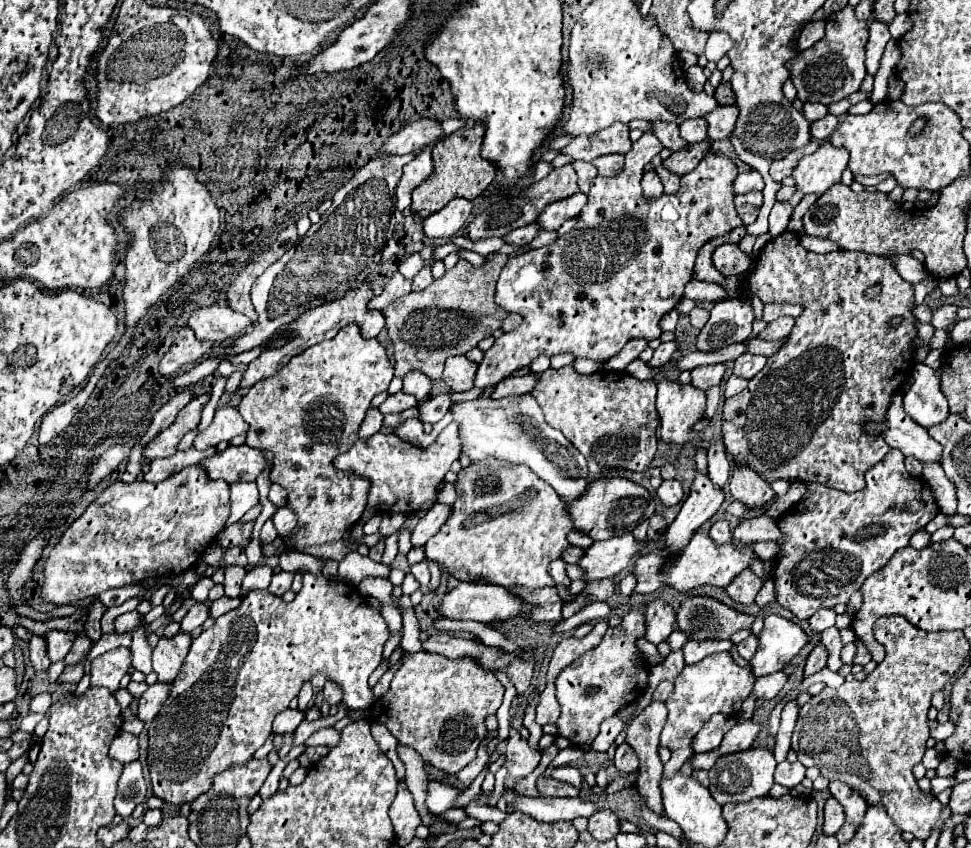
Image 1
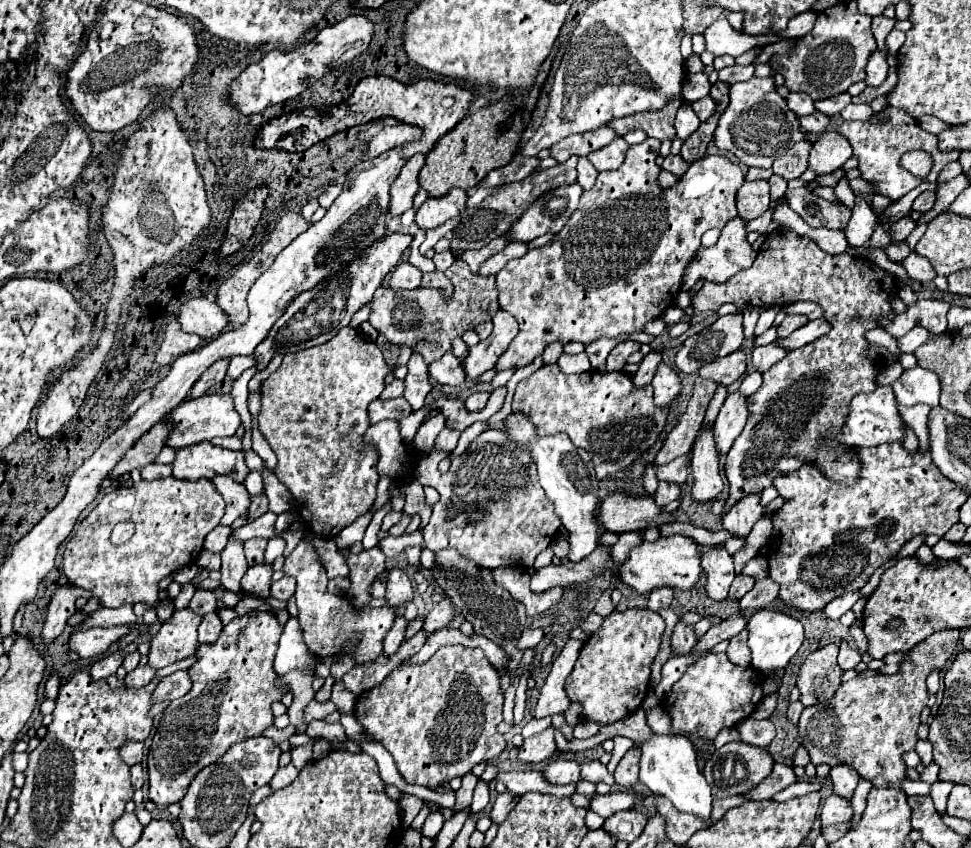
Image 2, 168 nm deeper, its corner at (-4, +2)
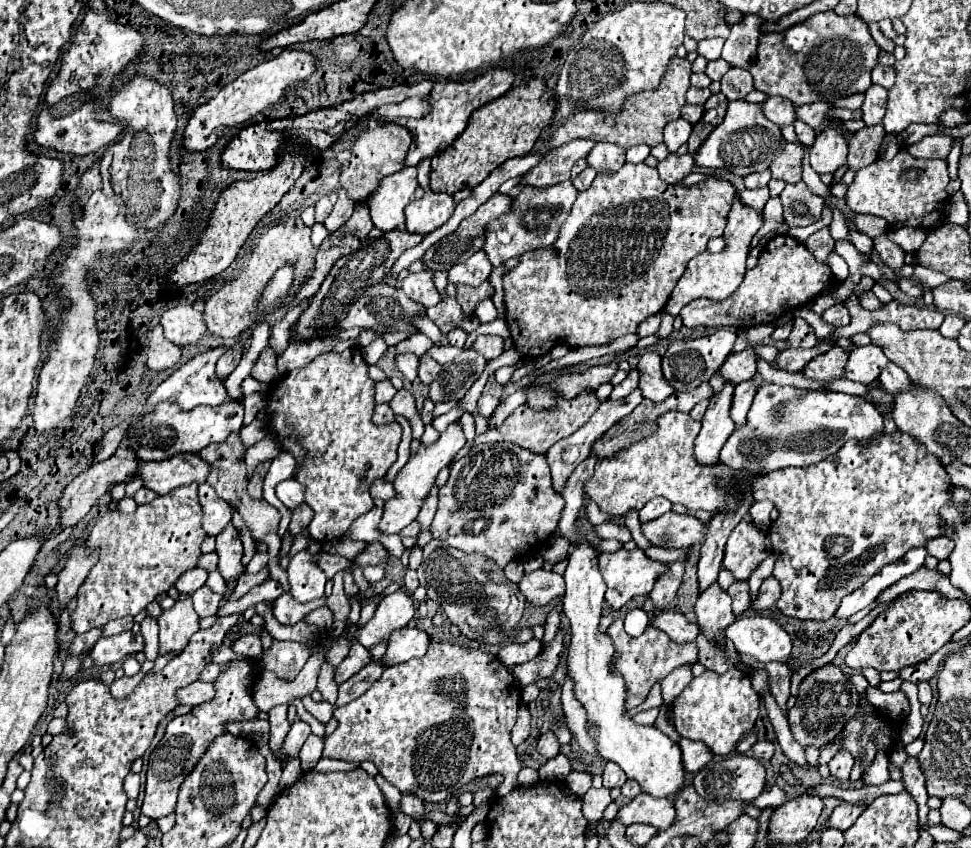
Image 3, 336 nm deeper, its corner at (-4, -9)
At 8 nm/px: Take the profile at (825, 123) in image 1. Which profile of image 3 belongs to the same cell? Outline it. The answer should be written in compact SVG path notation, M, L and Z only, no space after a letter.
M795 121L793 127L795 127L795 135L797 135L799 143L811 147L811 145L813 145L813 139L815 139L815 131L813 131L809 125L801 123L801 121Z

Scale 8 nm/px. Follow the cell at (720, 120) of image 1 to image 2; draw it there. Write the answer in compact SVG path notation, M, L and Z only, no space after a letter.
M705 96L705 98L697 100L697 102L693 102L691 106L693 106L695 114L701 118L701 122L705 122L709 116L713 116L715 114L715 108L717 108L717 104L713 102L711 96Z

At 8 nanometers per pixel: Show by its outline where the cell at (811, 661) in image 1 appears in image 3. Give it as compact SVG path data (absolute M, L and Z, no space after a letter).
M825 665L811 675L807 675L799 687L797 703L789 709L789 725L795 741L801 747L817 747L823 749L829 741L835 741L841 729L849 719L855 717L859 703L859 693L853 683L843 675L843 671L835 665Z

